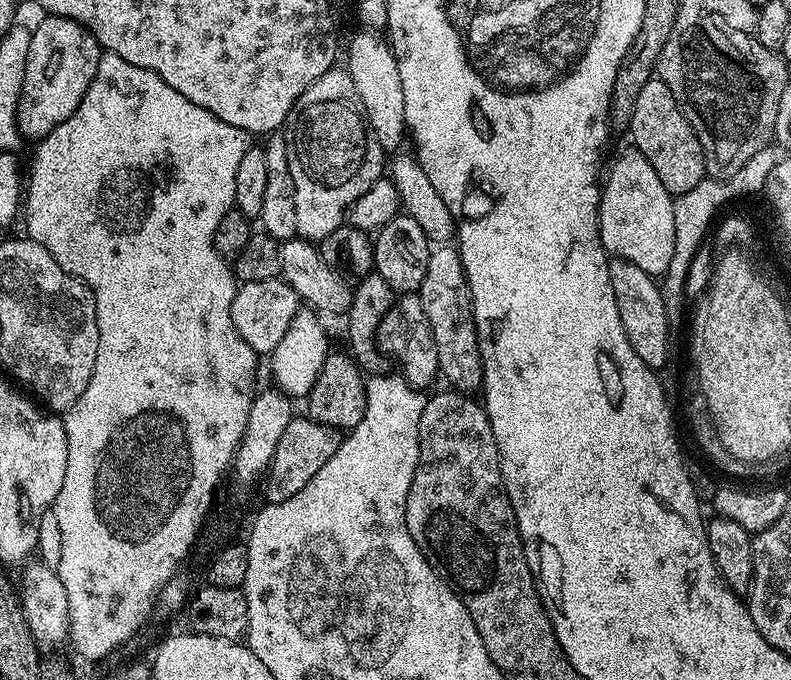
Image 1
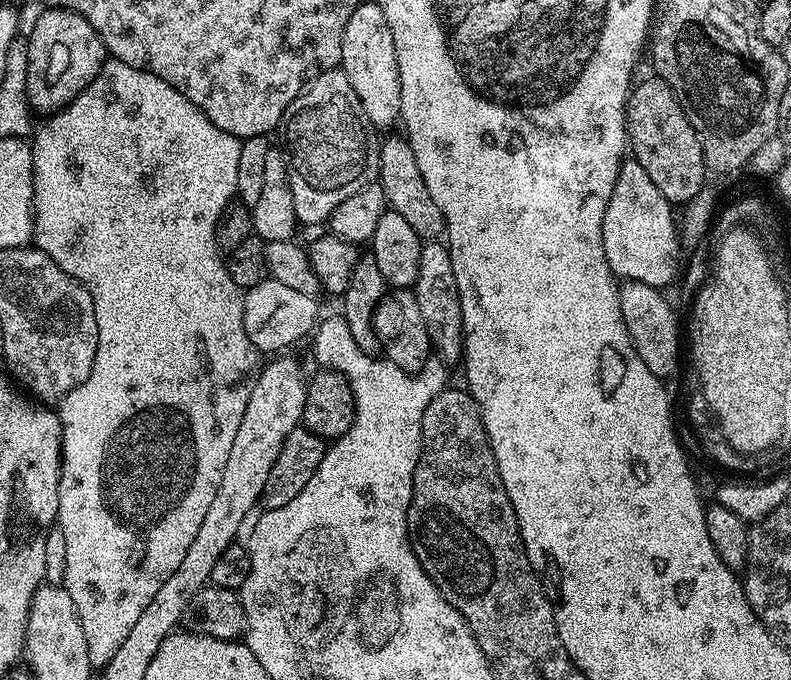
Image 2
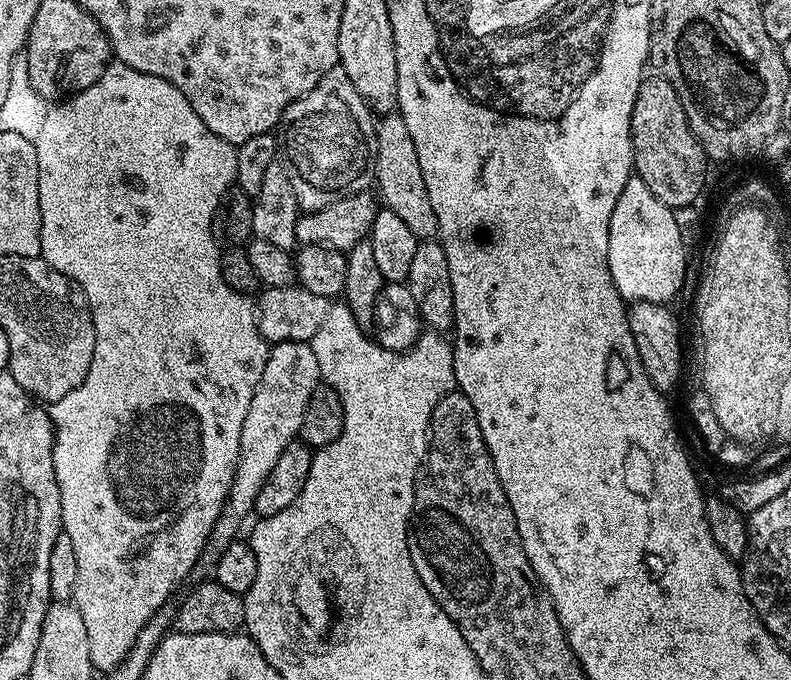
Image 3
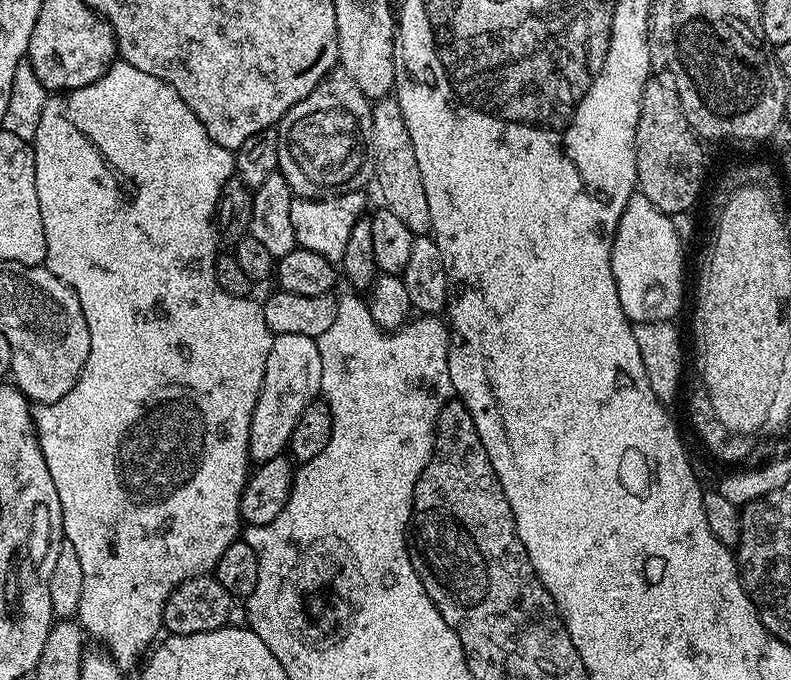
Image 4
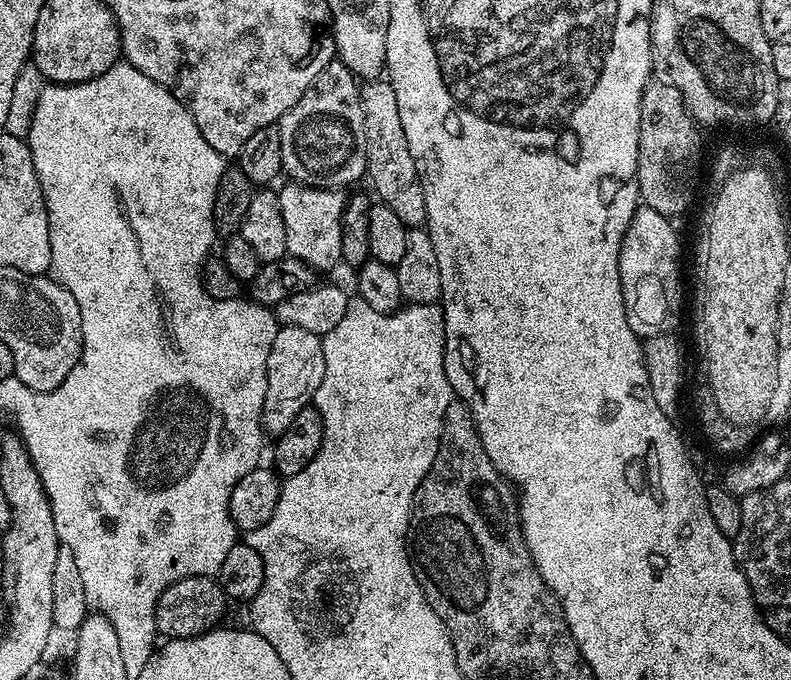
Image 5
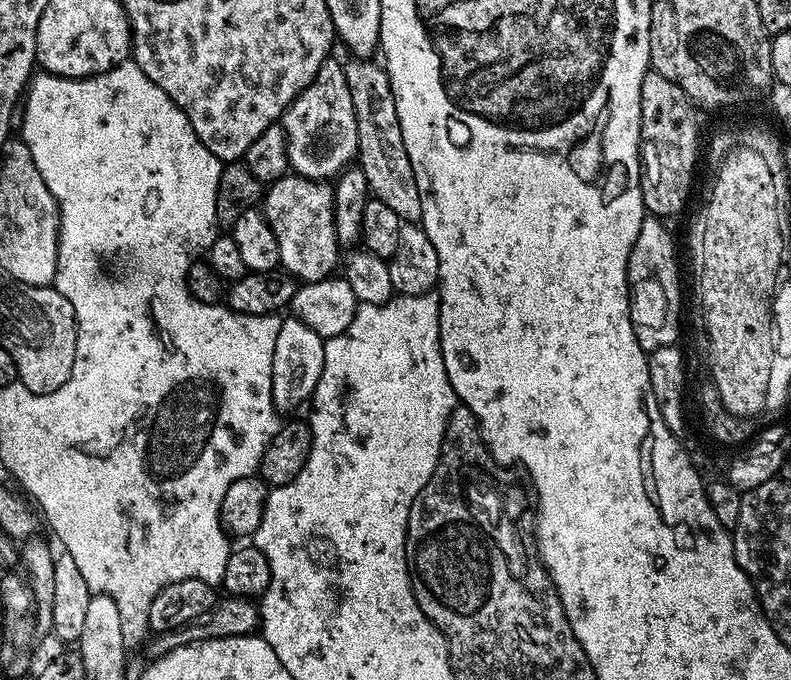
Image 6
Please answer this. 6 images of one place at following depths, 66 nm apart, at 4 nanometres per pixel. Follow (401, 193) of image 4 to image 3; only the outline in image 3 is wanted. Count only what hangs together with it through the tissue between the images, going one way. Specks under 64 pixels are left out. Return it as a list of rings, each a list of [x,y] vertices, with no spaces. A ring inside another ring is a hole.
[[[384,114],[376,120],[376,175],[374,184],[375,187],[380,187],[378,196],[383,207],[394,210],[394,214],[398,214],[398,218],[402,218],[402,222],[406,222],[406,226],[410,226],[410,230],[416,237],[432,238],[437,235],[434,206],[430,206],[430,194],[426,182],[422,178],[422,166],[418,162],[417,152],[414,151],[414,138],[410,138],[410,130],[398,114]]]

